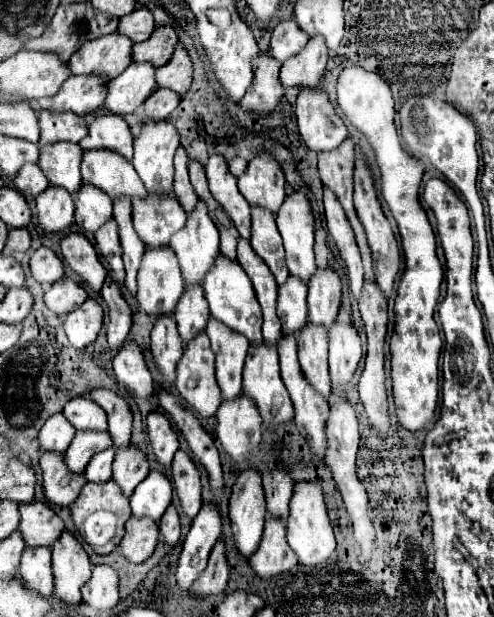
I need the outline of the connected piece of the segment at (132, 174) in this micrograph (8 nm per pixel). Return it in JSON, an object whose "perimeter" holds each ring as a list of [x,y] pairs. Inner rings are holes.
{"perimeter":[[[106,149],[84,151],[82,183],[98,187],[112,201],[120,197],[146,197],[146,189],[132,163]]]}

